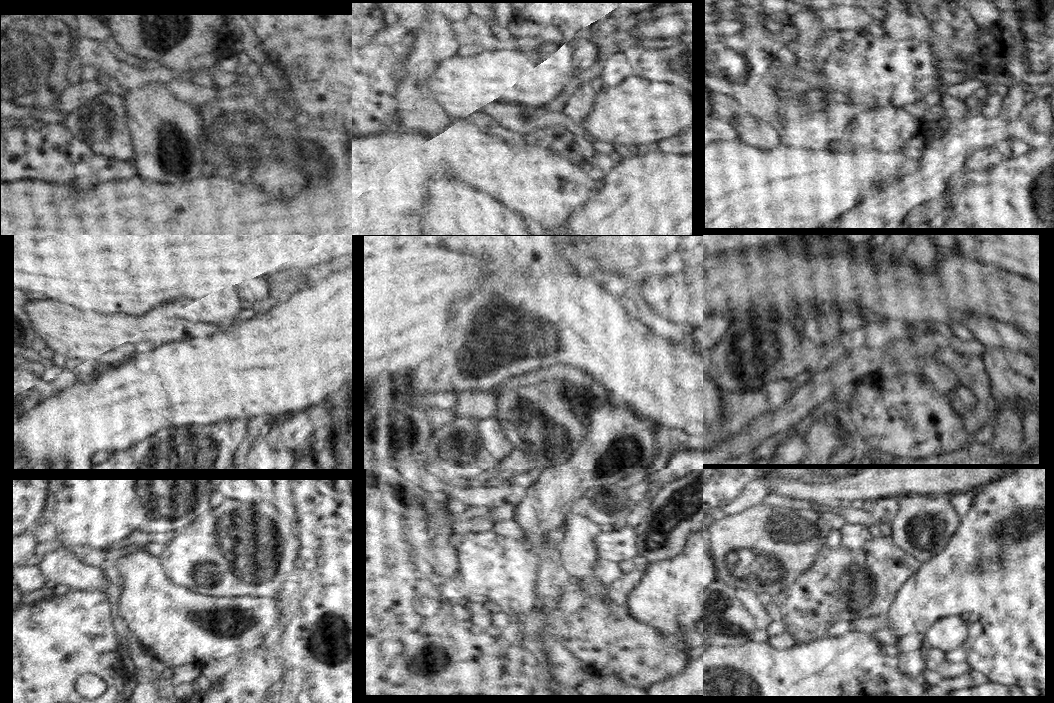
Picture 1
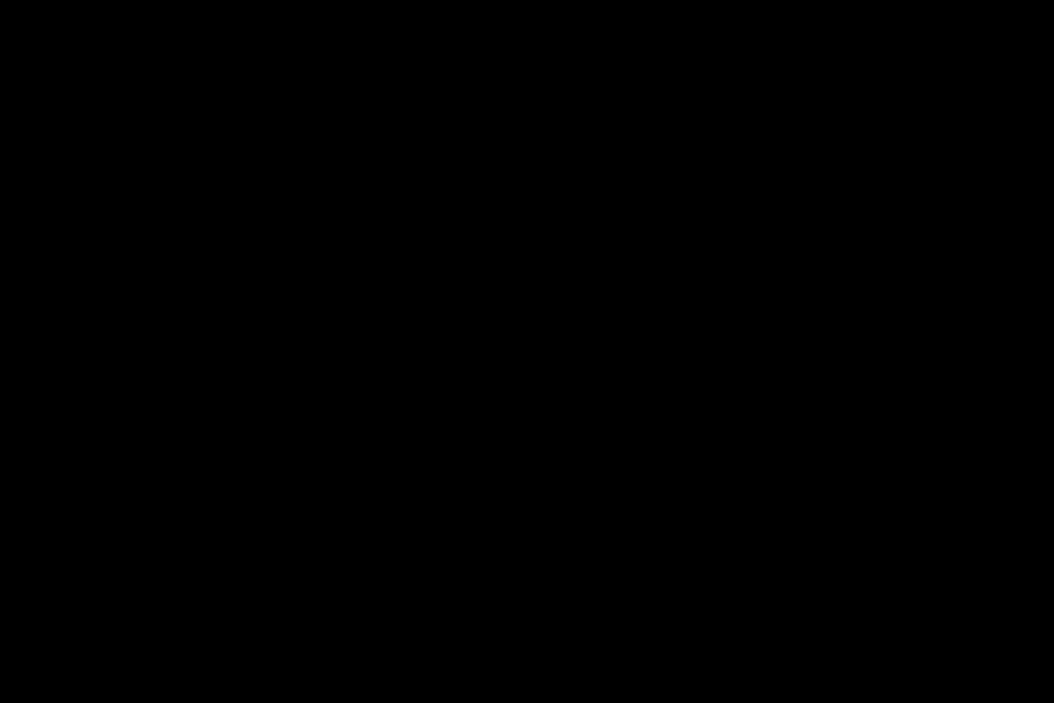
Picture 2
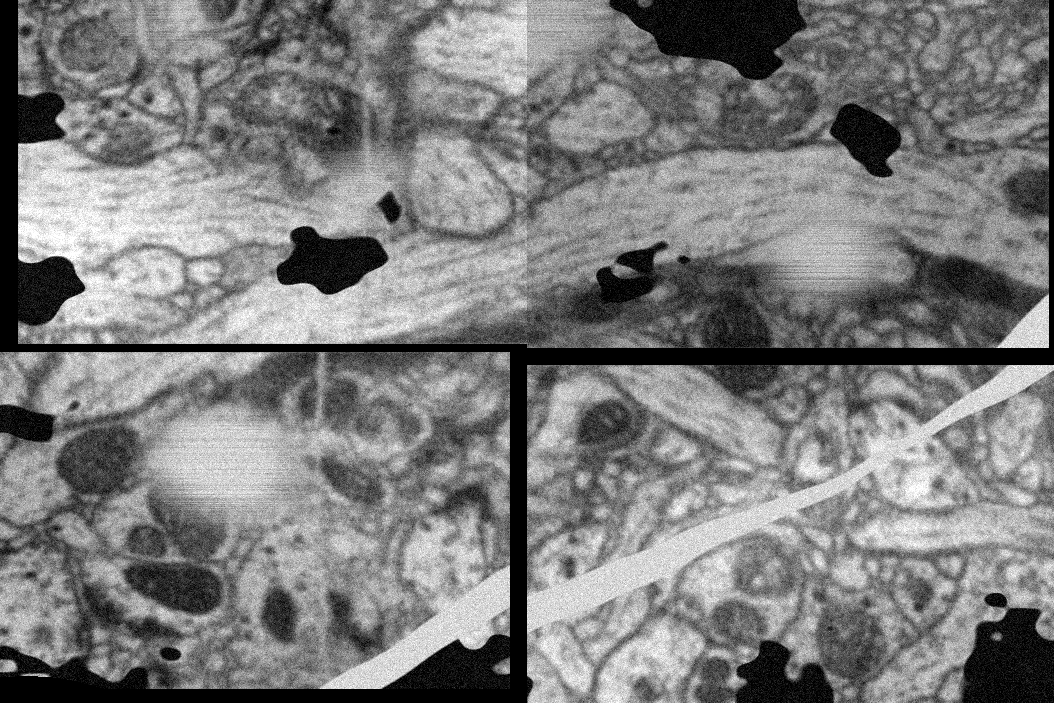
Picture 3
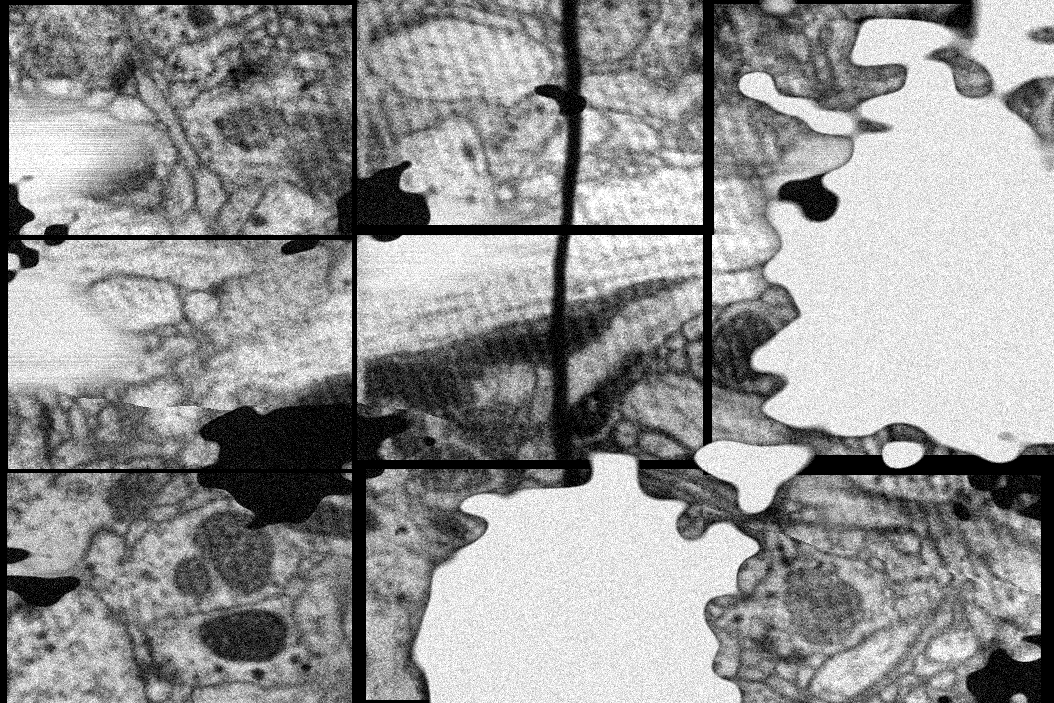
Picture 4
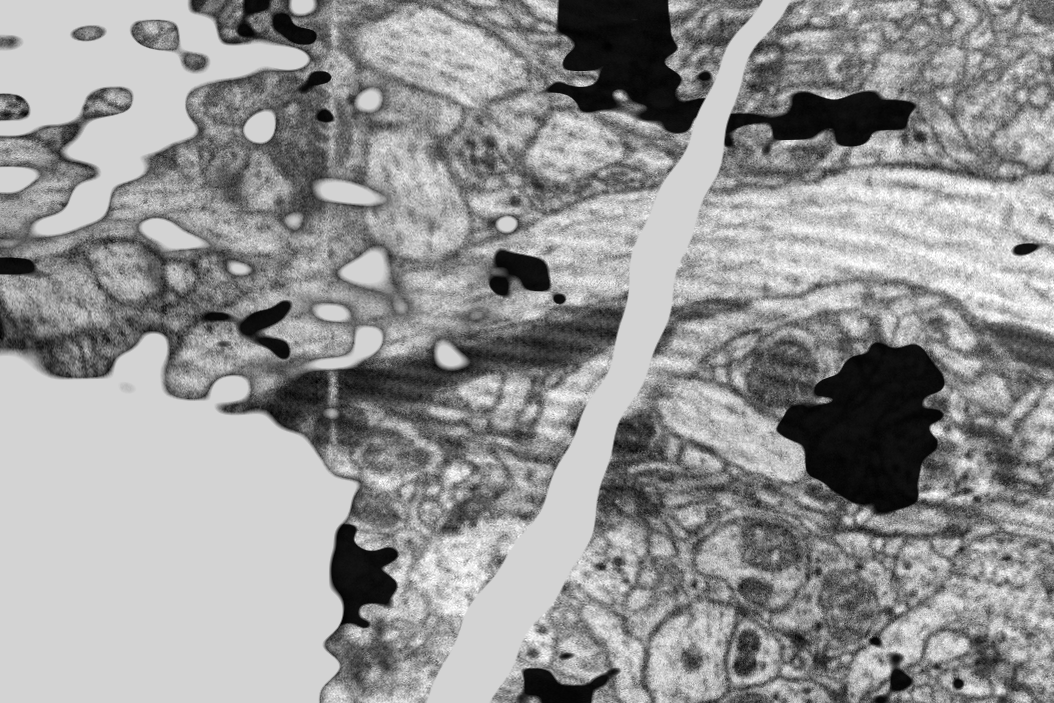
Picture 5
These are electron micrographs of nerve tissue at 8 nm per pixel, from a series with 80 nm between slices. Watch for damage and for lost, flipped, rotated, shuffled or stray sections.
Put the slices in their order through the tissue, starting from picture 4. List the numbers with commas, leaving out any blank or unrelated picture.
4, 5, 3, 1

